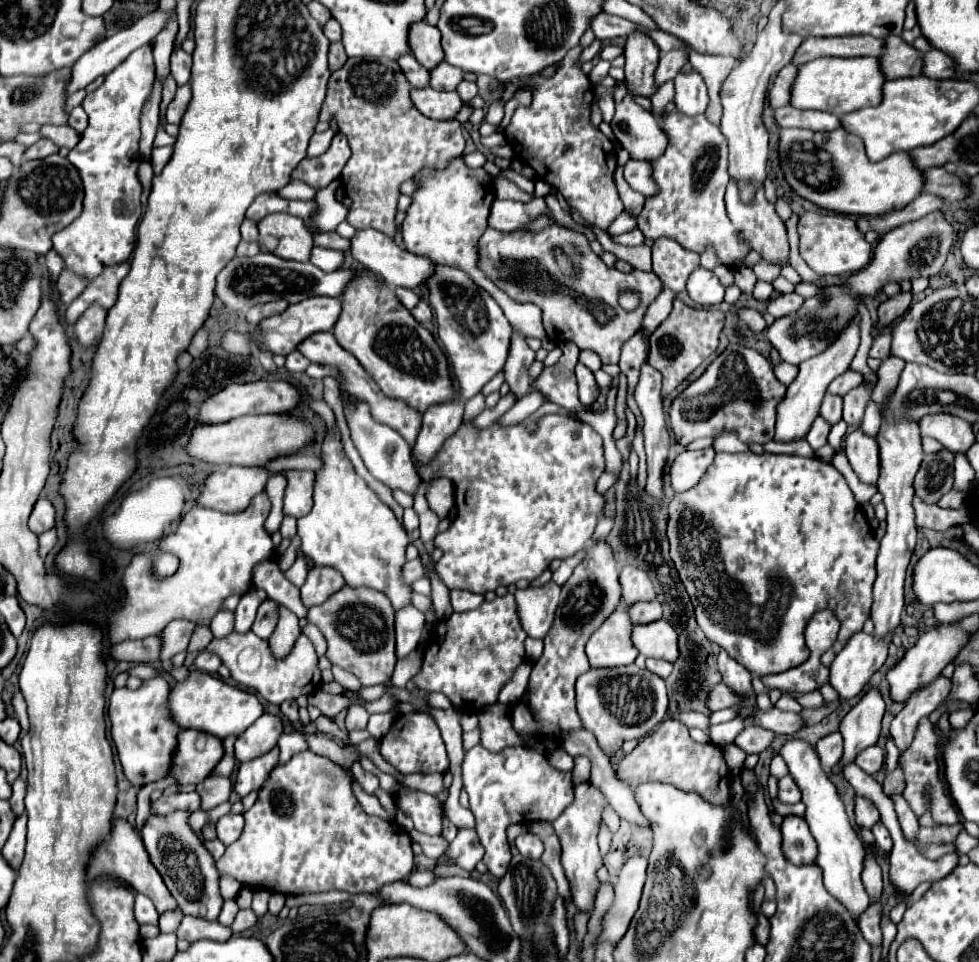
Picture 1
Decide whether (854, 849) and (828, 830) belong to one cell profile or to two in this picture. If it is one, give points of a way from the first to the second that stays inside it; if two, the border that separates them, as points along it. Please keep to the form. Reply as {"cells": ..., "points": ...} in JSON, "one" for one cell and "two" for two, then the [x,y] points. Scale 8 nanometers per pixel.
{"cells":"one","points":[[838,847]]}

